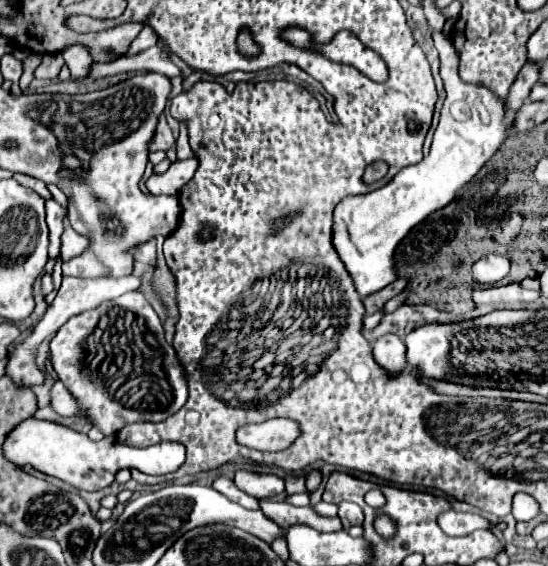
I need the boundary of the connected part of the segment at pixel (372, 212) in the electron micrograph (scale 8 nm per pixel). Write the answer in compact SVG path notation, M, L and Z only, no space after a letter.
M443 33L433 35L441 61L441 79L447 99L441 109L441 119L427 157L417 165L401 169L391 183L367 193L343 199L335 209L333 245L341 255L347 271L353 275L357 293L367 297L393 283L399 275L395 269L395 249L405 235L429 217L433 211L449 205L457 191L467 185L479 169L499 151L513 127L513 113L505 109L505 101L479 83L465 83L457 73L457 51L451 39Z

